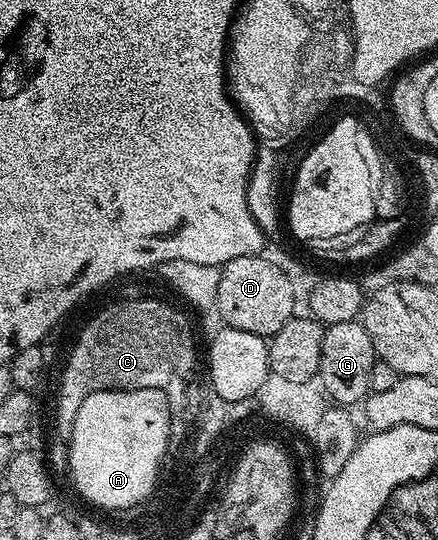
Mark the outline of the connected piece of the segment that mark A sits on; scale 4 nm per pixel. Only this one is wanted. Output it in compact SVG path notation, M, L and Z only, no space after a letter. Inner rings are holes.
M109 389L108 391L96 391L80 403L80 411L76 411L75 425L72 427L69 445L69 476L74 476L74 483L86 499L92 499L95 506L107 507L110 503L129 503L138 501L138 496L145 492L154 482L154 464L160 460L165 445L170 439L169 405L161 389Z

